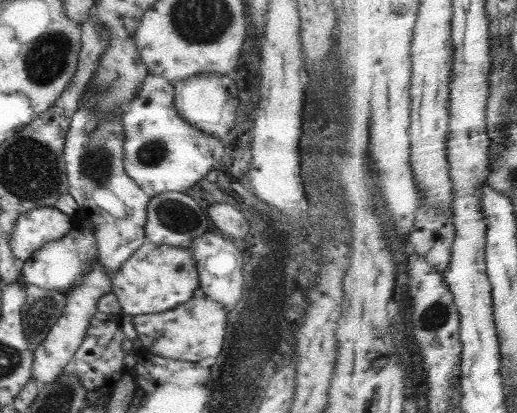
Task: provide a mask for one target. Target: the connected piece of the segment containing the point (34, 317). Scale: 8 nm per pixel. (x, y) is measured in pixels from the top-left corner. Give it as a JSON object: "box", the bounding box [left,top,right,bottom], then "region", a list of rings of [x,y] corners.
{"box":[22,284,66,344],"region":[[[26,284],[27,293],[22,306],[23,332],[31,344],[45,340],[66,305],[66,296],[56,290]]]}

